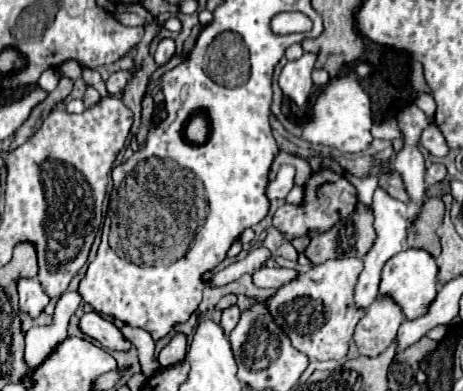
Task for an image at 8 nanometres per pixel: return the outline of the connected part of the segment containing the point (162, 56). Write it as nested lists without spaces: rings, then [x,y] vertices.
[[[164,38],[164,40],[160,40],[160,44],[158,44],[156,52],[154,52],[154,60],[156,60],[156,64],[158,64],[158,66],[166,64],[166,62],[172,58],[174,50],[176,50],[176,44],[174,44],[172,38]]]

